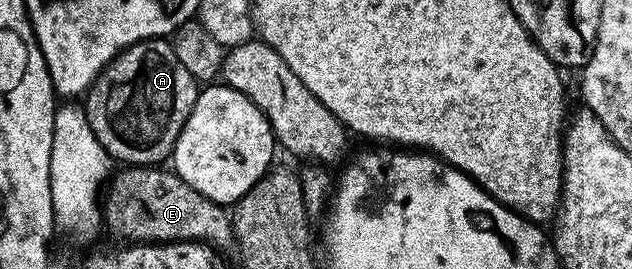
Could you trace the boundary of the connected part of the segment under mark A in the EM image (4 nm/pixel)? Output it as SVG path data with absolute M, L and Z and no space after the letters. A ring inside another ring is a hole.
M147 38L122 50L117 57L105 65L105 69L94 79L83 98L83 109L91 132L103 144L110 159L117 158L121 164L132 164L134 167L152 167L168 159L173 152L173 145L185 127L185 121L193 111L193 105L199 93L199 83L179 64L172 45L165 38Z

